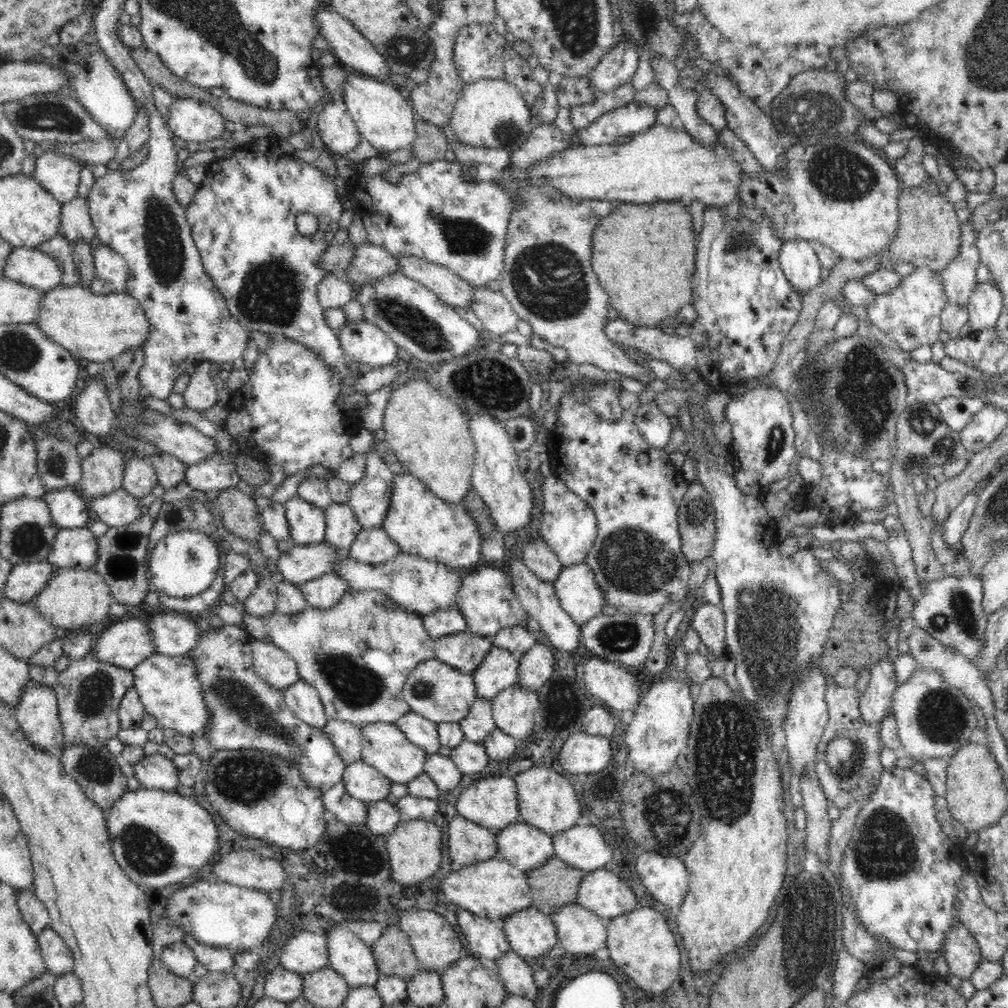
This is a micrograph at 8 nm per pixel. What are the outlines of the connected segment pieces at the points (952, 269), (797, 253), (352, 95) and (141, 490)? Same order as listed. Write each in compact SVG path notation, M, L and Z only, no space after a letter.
M969 221L961 224L961 245L952 262L940 273L942 291L947 303L967 306L970 295L977 288L976 268L980 264L977 232Z
M796 237L783 241L778 257L788 283L794 290L807 292L822 282L820 259L811 241Z
M349 74L341 96L358 127L359 134L378 151L378 154L406 149L416 141L417 133L413 116L415 112L392 83L369 76Z
M129 456L126 458L125 465L122 489L138 500L148 496L159 483L153 465L148 459L129 460Z

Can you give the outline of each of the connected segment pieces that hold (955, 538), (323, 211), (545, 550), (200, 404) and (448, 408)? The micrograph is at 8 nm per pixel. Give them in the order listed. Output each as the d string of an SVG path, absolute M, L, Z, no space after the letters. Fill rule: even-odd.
M974 490L972 493L969 493L956 510L950 512L950 516L944 526L940 529L942 531L942 538L944 542L948 544L950 548L959 547L961 543L961 538L966 532L968 526L970 526L970 520L972 520L972 514L978 506L978 496L980 496L981 490Z
M278 137L260 138L254 139L240 147L227 159L213 160L208 167L206 167L205 177L203 181L198 185L199 189L196 191L194 198L185 207L186 220L191 226L191 235L199 250L200 258L203 264L203 269L206 274L210 275L212 281L214 281L214 287L218 289L218 293L226 299L230 314L248 331L260 331L271 334L275 340L282 338L289 338L298 344L303 344L306 348L311 348L311 351L323 358L323 361L333 370L334 374L337 374L341 380L352 380L352 370L346 365L346 356L344 349L340 344L338 335L331 329L331 326L324 318L323 306L317 299L318 284L324 280L323 278L333 273L329 270L324 270L319 264L322 253L325 248L330 245L326 243L324 232L334 227L338 222L340 215L345 211L338 190L334 185L333 178L326 176L320 169L312 166L311 164L304 164L300 160L294 159L290 154L283 152L279 146ZM302 212L308 212L308 214L314 214L318 218L319 229L318 232L313 235L306 236L301 234L296 229L296 216L302 214Z
M541 536L532 538L525 545L523 561L526 566L538 575L538 578L553 584L563 567L556 554L550 549L550 546L547 546Z
M200 364L191 375L190 382L183 392L188 408L201 412L218 403L218 386L208 371L207 365Z
M412 379L394 389L383 418L385 441L398 462L432 491L450 504L460 505L472 490L475 444L468 416L459 404L442 396L437 385Z

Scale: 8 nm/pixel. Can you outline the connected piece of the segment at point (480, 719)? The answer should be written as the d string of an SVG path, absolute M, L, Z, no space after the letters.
M477 698L470 705L470 712L460 720L459 725L466 739L474 742L483 741L492 730L497 728L493 718L491 701Z

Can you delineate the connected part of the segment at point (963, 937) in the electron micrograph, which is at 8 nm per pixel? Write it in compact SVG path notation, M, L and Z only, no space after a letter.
M954 921L945 932L941 946L950 974L960 979L969 979L982 962L978 941L960 921Z

